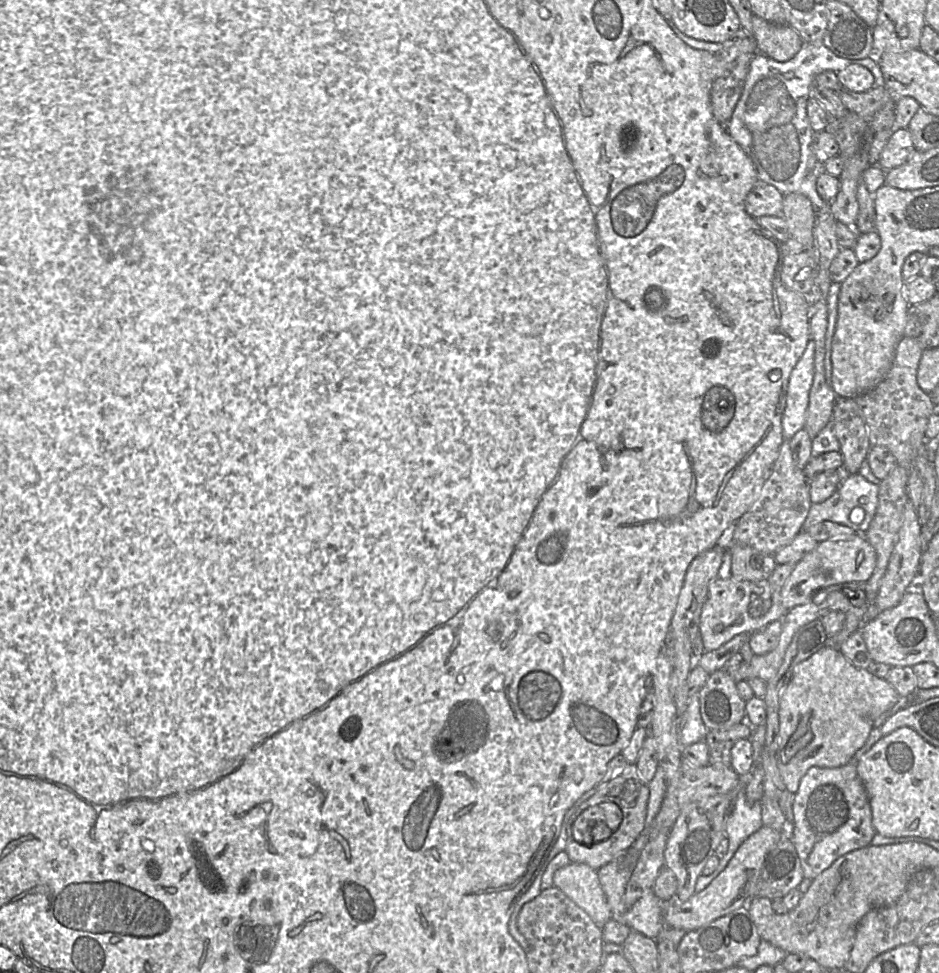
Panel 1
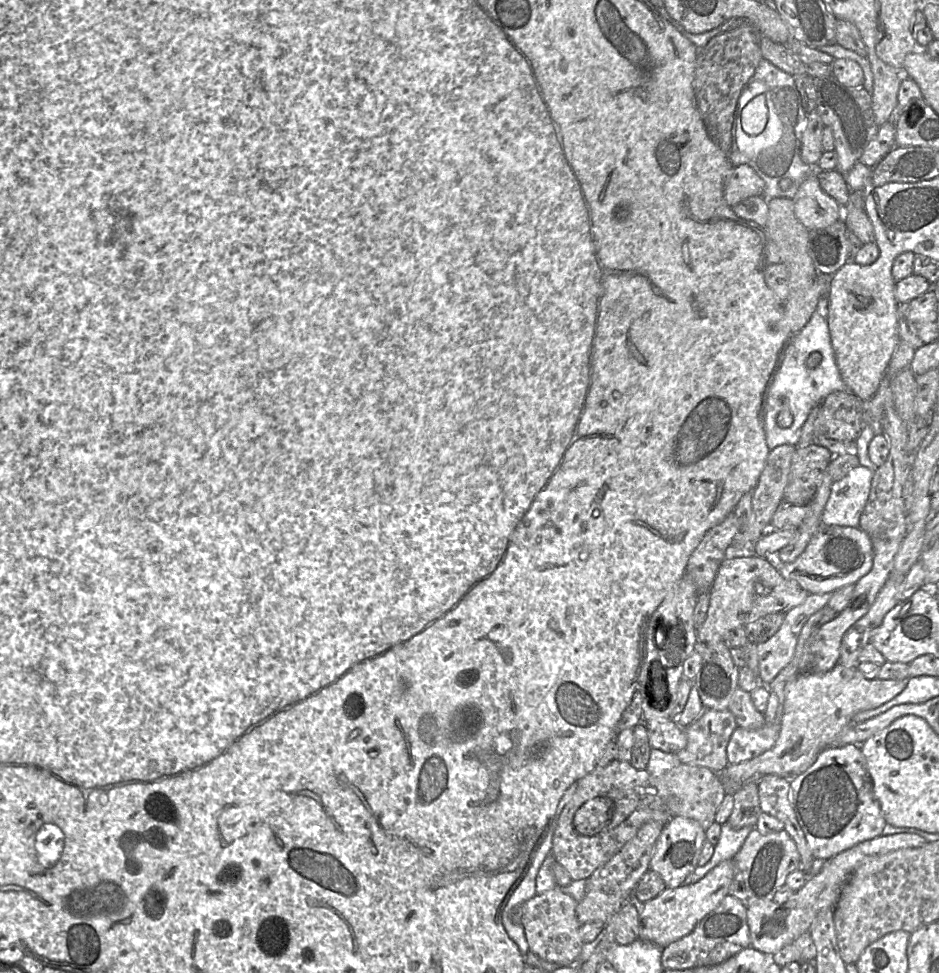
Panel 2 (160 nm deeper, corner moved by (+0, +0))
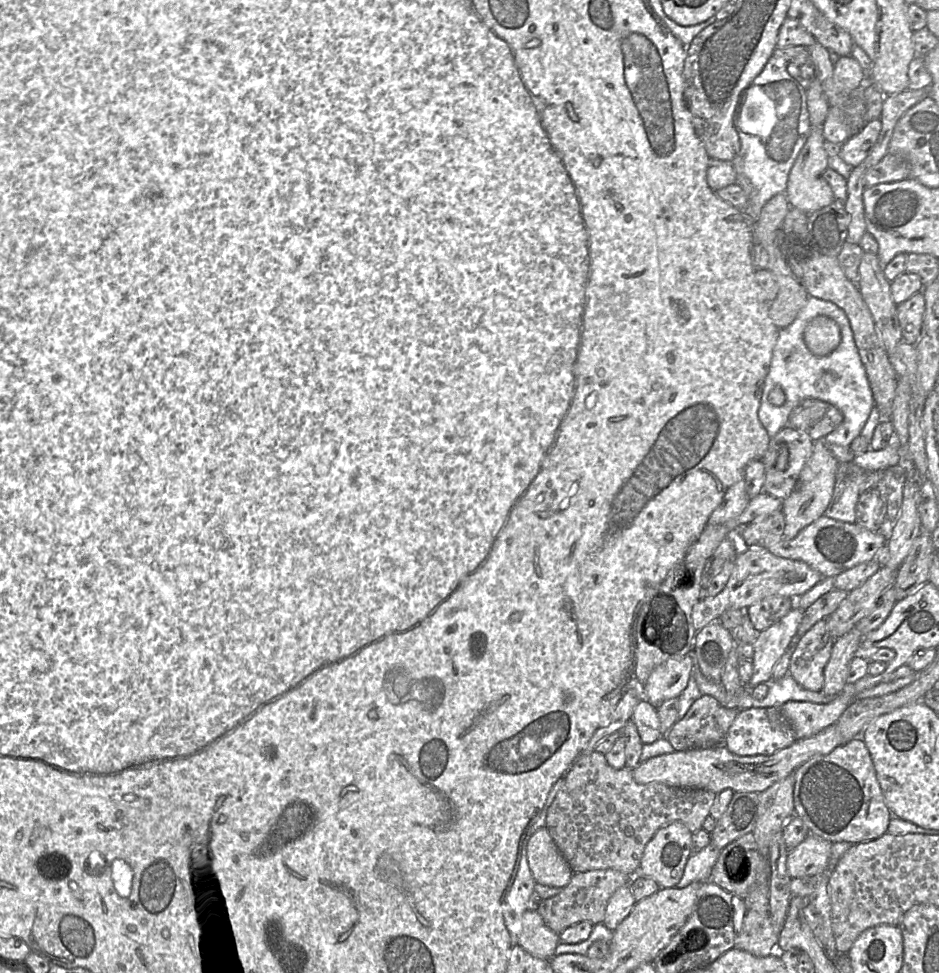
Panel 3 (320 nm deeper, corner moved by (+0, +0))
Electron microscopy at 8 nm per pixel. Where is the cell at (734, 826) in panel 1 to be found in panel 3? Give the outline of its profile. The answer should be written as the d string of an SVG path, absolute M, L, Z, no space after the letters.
M710 843L700 851L693 852L686 863L683 876L676 887L684 888L693 882L710 880L710 875L718 859L720 850Z

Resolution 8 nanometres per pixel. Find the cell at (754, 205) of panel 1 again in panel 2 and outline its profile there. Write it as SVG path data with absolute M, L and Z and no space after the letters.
M749 165L732 166L724 185L724 196L732 207L751 196L762 196L764 181Z

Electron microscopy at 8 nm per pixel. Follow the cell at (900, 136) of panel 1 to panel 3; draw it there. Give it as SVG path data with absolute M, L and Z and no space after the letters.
M880 119L867 123L862 130L848 138L841 147L839 157L853 168L861 164L876 144L881 131Z

